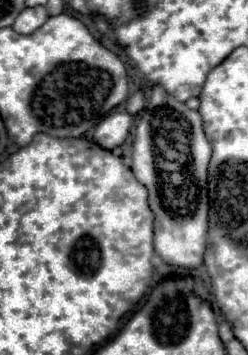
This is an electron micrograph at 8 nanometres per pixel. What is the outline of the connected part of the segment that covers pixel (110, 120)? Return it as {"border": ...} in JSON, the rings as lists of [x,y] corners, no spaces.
{"border":[[[112,112],[108,114],[94,132],[94,142],[106,150],[114,150],[122,146],[130,134],[132,116],[128,112]]]}

